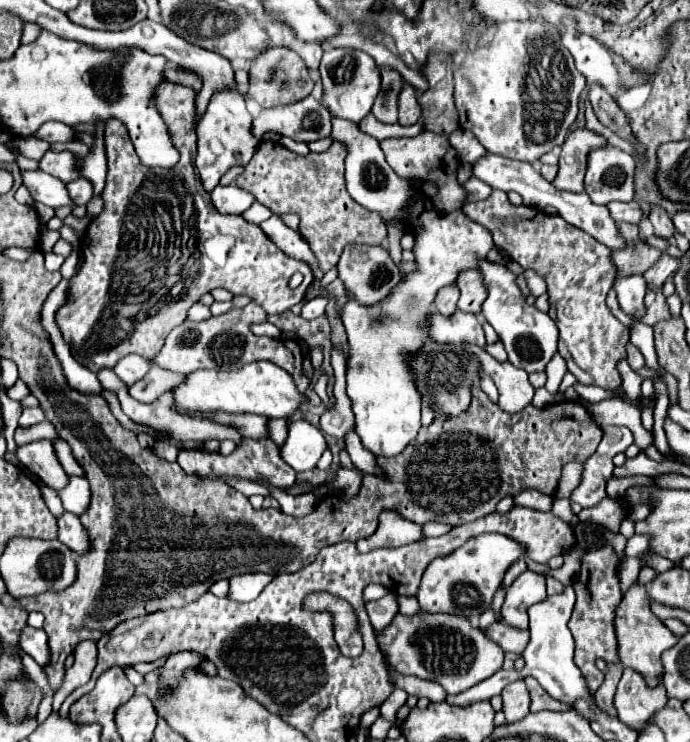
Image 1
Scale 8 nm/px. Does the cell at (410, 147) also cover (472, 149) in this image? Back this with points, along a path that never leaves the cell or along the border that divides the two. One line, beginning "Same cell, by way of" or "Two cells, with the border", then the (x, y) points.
Two cells, with the border (449, 135), (449, 141), (451, 142), (451, 145), (454, 147), (454, 150), (456, 150), (456, 152), (458, 153), (459, 161), (461, 163)

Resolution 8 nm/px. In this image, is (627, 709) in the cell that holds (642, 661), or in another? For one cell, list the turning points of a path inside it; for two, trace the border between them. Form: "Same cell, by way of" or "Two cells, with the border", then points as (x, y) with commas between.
Two cells, with the border (623, 667), (631, 668), (635, 670), (635, 673), (643, 674), (647, 685), (652, 688), (657, 686), (657, 683), (662, 679)

